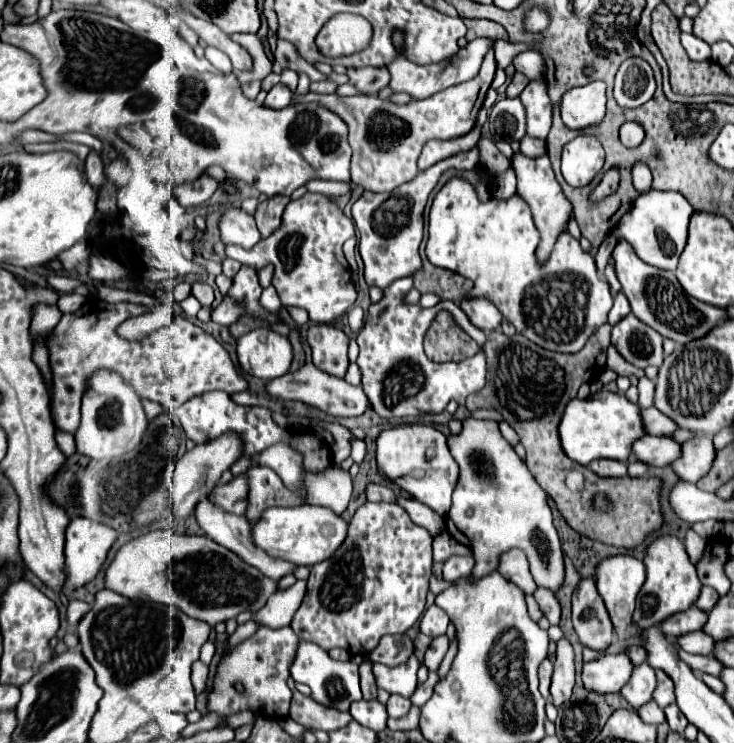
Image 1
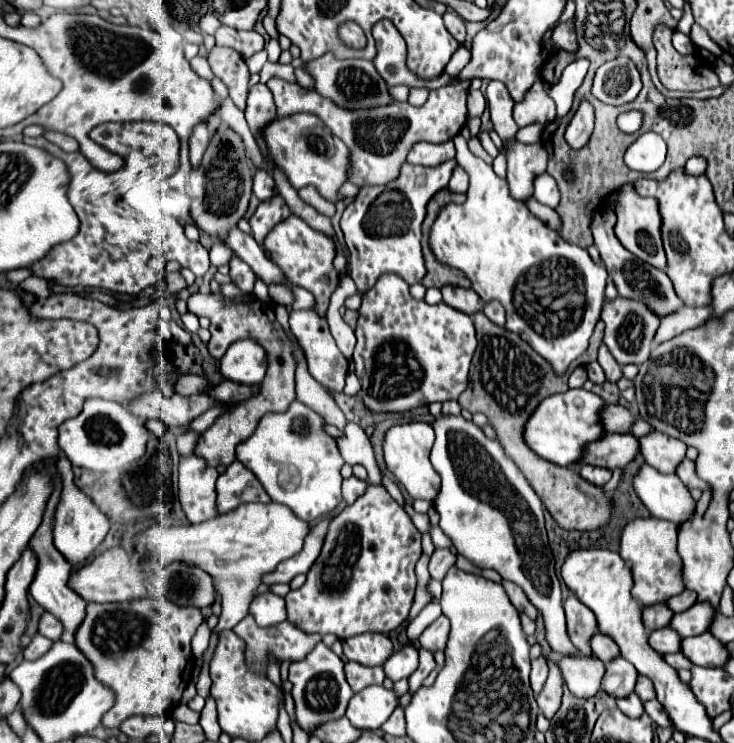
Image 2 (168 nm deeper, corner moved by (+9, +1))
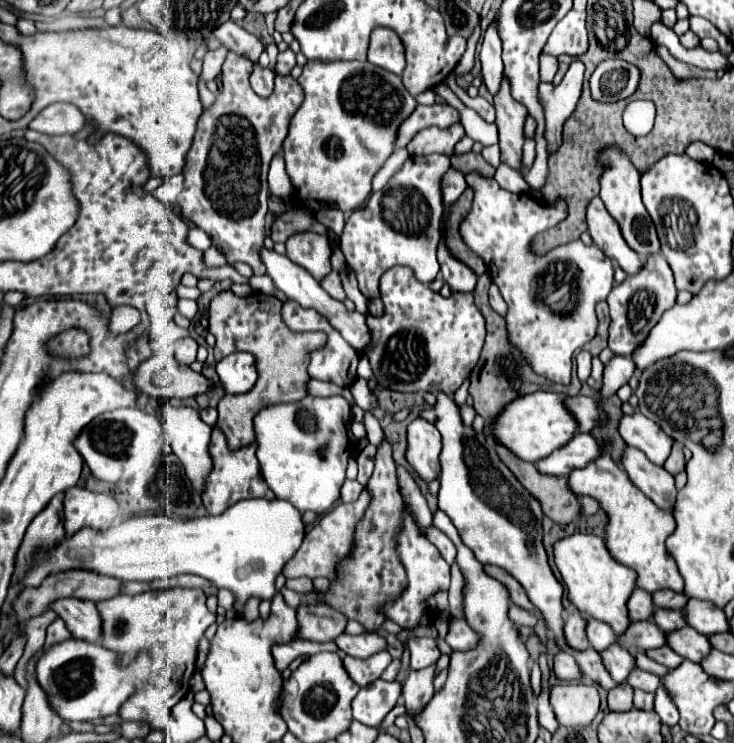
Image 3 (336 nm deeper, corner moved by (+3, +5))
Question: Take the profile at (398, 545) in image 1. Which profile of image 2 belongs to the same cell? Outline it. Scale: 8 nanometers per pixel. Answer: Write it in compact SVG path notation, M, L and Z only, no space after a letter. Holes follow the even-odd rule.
M369 484L367 492L337 514L325 536L321 554L307 572L307 580L299 590L291 590L285 596L287 620L293 622L305 634L335 634L339 640L363 632L391 632L397 630L409 616L417 576L415 564L421 558L421 534L415 528L411 516L399 506L385 488Z

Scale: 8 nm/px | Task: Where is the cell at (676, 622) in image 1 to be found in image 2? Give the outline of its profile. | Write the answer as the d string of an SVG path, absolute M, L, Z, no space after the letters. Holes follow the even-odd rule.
M655 604L649 608L643 608L643 622L647 630L659 630L669 626L669 618L673 618L673 610L669 610L667 604Z

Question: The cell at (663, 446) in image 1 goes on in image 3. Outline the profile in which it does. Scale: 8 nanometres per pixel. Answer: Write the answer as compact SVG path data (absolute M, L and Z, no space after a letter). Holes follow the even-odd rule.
M575 434L575 438L571 438L571 442L567 442L567 446L561 446L559 450L555 450L555 454L541 458L535 466L541 474L567 478L571 474L571 470L587 466L599 454L601 454L601 448L593 436Z

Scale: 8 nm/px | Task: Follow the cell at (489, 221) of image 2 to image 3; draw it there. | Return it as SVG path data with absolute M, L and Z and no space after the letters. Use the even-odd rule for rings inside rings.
M467 174L465 180L475 190L475 198L471 212L461 222L461 236L463 242L485 260L493 282L507 302L505 320L509 342L517 350L523 350L523 358L531 362L537 374L551 382L569 384L573 352L595 336L595 304L606 300L613 288L611 260L595 244L585 246L581 240L557 246L549 254L537 258L529 250L529 244L539 232L566 218L565 200L547 204L525 192L513 194L499 188L493 178L483 178L479 174Z

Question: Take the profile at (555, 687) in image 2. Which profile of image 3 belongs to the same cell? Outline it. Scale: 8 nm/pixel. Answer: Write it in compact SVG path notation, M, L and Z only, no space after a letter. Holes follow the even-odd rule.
M559 684L551 690L551 708L561 726L589 726L599 712L600 696L594 685Z

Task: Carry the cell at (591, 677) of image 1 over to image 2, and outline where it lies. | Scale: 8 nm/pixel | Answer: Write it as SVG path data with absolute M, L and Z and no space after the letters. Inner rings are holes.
M567 656L559 662L567 688L577 698L595 696L601 690L601 678L605 676L605 664L597 656Z

